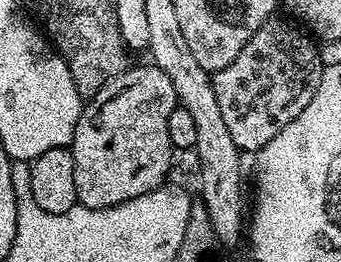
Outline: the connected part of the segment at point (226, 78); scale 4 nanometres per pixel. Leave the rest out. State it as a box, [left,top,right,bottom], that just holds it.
[211,18,324,153]

